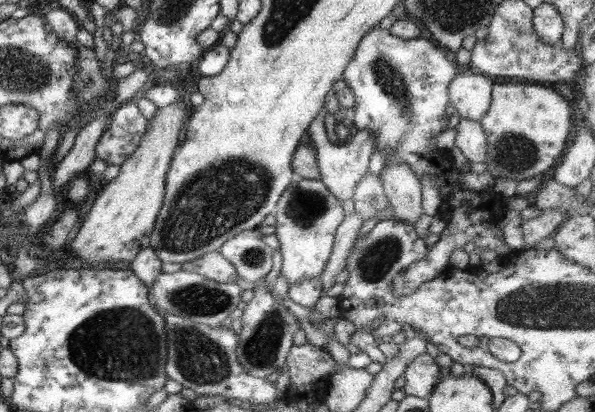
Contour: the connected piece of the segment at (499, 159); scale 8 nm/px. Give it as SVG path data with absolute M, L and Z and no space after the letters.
M493 79L490 108L480 121L487 135L487 160L484 165L489 175L520 182L540 174L550 174L565 152L566 144L573 133L571 107L570 100L553 90L550 85L503 83Z

